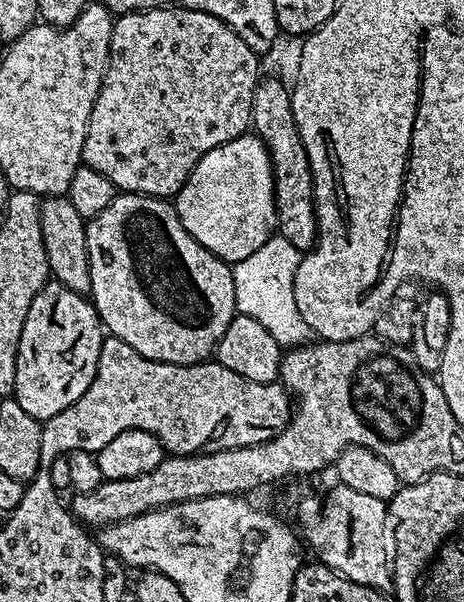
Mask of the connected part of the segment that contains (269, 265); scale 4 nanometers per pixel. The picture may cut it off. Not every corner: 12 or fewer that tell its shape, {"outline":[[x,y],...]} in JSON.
{"outline":[[273,234],[231,269],[236,313],[287,350],[313,336],[293,294],[301,254]]}

